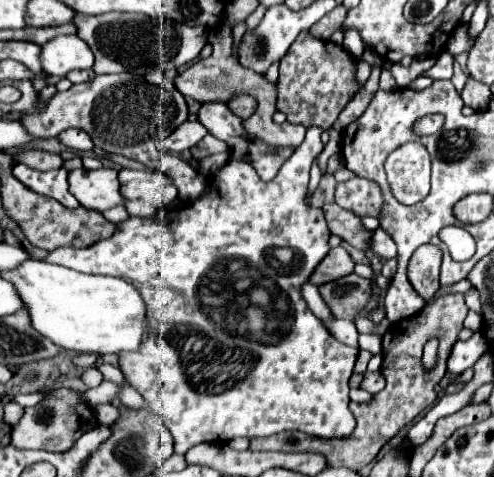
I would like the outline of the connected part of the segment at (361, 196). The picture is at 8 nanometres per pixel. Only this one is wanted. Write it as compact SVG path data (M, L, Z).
M353 178L337 184L335 202L359 218L373 216L381 220L383 216L383 192L377 184L371 184L371 180Z

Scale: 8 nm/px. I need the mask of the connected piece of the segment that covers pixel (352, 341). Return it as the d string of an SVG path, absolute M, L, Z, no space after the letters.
M333 320L333 322L325 322L325 326L329 328L329 332L343 344L357 348L359 346L359 332L355 328L353 322L349 320Z

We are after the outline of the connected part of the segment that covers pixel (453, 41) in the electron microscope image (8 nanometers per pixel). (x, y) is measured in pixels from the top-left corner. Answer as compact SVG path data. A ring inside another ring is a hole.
M469 22L461 24L455 28L455 32L449 36L449 42L447 42L447 50L453 54L453 56L459 56L461 52L469 52L471 46L475 44L475 36L469 34Z

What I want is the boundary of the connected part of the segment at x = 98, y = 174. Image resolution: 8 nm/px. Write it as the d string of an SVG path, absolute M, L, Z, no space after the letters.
M111 168L73 170L69 172L69 188L79 204L89 210L105 212L125 204L123 194L119 192L117 172Z

